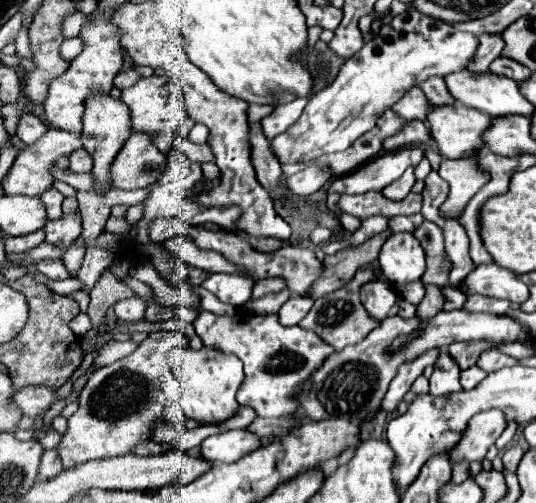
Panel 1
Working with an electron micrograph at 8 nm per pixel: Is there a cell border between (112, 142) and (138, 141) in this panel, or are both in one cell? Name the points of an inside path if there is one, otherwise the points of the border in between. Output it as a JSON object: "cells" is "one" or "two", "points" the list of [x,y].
{"cells":"two","points":[[111,187],[111,166],[117,154],[119,154],[121,148],[123,148],[125,142],[134,131]]}

